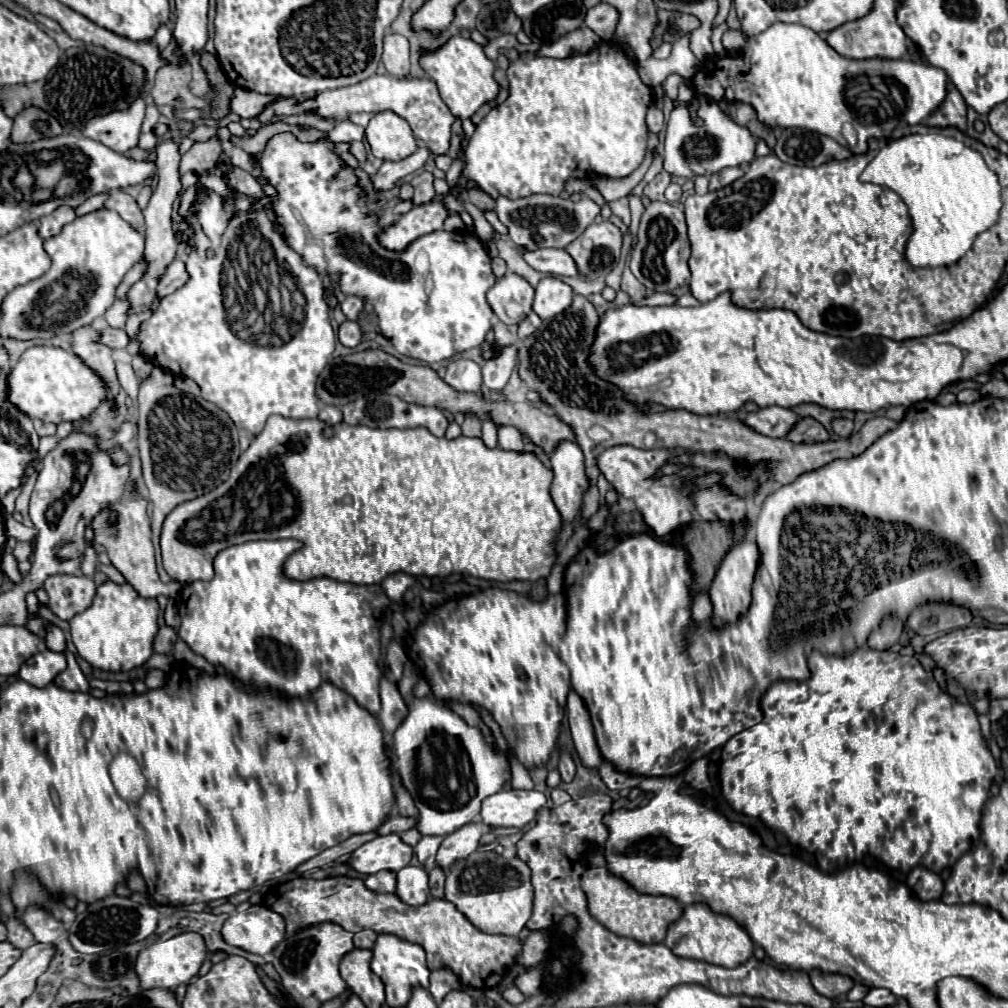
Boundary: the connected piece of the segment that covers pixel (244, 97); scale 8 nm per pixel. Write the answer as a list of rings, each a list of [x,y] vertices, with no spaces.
[[[236,86],[229,105],[231,105],[231,111],[237,113],[239,117],[253,119],[273,99],[275,99],[273,95],[259,95],[257,92]]]

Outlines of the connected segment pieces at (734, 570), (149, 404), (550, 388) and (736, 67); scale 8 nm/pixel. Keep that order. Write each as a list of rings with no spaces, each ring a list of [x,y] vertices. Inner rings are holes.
[[[751,541],[737,543],[733,549],[729,549],[725,559],[721,561],[721,565],[715,573],[715,579],[709,587],[709,597],[711,597],[711,603],[713,603],[711,621],[713,621],[715,627],[735,623],[745,613],[745,591],[751,591],[753,575],[757,571],[757,561],[759,561],[759,551],[757,551],[757,545],[751,543]]]
[[[161,367],[151,371],[151,377],[139,387],[139,431],[137,445],[143,463],[143,483],[147,487],[147,499],[151,503],[151,527],[153,545],[157,557],[157,571],[161,581],[171,577],[165,573],[159,555],[159,533],[163,519],[185,501],[191,501],[203,493],[213,491],[221,481],[229,477],[231,467],[239,459],[239,435],[237,427],[223,409],[205,401],[181,393],[173,385],[173,375]]]
[[[575,297],[571,309],[553,319],[543,321],[539,331],[525,341],[519,343],[519,375],[527,383],[527,387],[535,389],[545,403],[551,405],[551,411],[569,423],[577,435],[577,445],[581,447],[585,455],[585,467],[587,467],[587,477],[591,481],[589,491],[583,497],[583,511],[581,511],[581,521],[576,525],[574,533],[569,541],[558,548],[557,561],[546,579],[547,588],[550,594],[561,593],[564,585],[563,571],[568,563],[585,546],[590,536],[590,531],[584,524],[593,513],[599,509],[599,491],[597,491],[597,457],[601,455],[607,445],[633,445],[639,449],[693,449],[693,451],[723,451],[727,457],[755,465],[759,461],[769,463],[769,477],[779,481],[781,485],[793,483],[799,475],[813,471],[817,467],[827,465],[829,461],[837,457],[855,457],[861,455],[869,445],[873,445],[881,435],[897,427],[897,421],[891,421],[887,417],[873,417],[869,419],[857,433],[853,433],[847,439],[837,439],[837,441],[825,441],[817,445],[793,445],[789,439],[771,439],[765,435],[759,435],[751,427],[743,425],[735,417],[727,417],[723,413],[717,415],[695,415],[689,411],[669,411],[659,405],[649,405],[647,413],[641,407],[631,405],[629,401],[623,399],[621,391],[599,379],[589,363],[589,349],[595,339],[595,327],[599,323],[599,315],[595,307],[589,303],[587,297]],[[593,427],[605,429],[609,433],[609,441],[597,441],[589,437],[589,431]]]
[[[775,23],[765,33],[753,35],[745,39],[743,53],[725,53],[725,55],[713,55],[711,59],[705,59],[701,65],[701,79],[699,79],[699,67],[695,75],[689,79],[689,85],[693,89],[693,101],[689,103],[689,115],[695,125],[701,125],[701,119],[697,117],[697,101],[699,97],[711,97],[713,101],[741,101],[751,105],[757,111],[757,119],[769,127],[769,129],[809,129],[827,137],[833,137],[837,143],[845,145],[845,139],[841,137],[841,125],[851,123],[857,131],[857,145],[851,147],[851,153],[865,153],[867,151],[867,139],[869,137],[891,137],[891,131],[897,127],[897,121],[905,121],[907,125],[923,123],[929,113],[933,113],[947,95],[947,83],[949,77],[945,71],[915,63],[909,59],[865,59],[865,61],[853,61],[847,57],[841,57],[833,47],[821,39],[819,33],[813,33],[813,29],[803,25],[789,25],[789,23]]]

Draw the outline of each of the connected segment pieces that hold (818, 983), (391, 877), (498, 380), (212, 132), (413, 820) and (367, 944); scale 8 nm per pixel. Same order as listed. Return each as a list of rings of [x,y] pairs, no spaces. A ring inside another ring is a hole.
[[[809,971],[809,977],[811,977],[811,983],[813,987],[825,995],[825,997],[831,997],[831,999],[837,999],[837,997],[845,997],[851,987],[855,985],[855,981],[851,977],[845,977],[841,973],[823,973],[823,971]]]
[[[375,873],[373,877],[367,877],[365,879],[365,885],[371,889],[371,891],[377,891],[377,893],[393,893],[395,887],[397,887],[397,881],[395,881],[395,873]]]
[[[505,345],[499,349],[497,357],[491,357],[483,365],[483,385],[487,389],[503,389],[509,381],[509,375],[517,363],[517,347]]]
[[[196,125],[189,137],[195,141],[207,141],[211,137],[218,135],[217,127],[207,125]]]
[[[393,815],[389,817],[377,831],[381,835],[389,835],[389,833],[403,833],[411,827],[417,825],[417,817],[403,817],[403,815]]]
[[[369,929],[359,931],[359,933],[353,935],[353,943],[355,943],[355,947],[359,947],[359,949],[371,949],[373,943],[375,943],[375,939],[377,939],[377,933],[375,933],[375,931],[369,931]]]

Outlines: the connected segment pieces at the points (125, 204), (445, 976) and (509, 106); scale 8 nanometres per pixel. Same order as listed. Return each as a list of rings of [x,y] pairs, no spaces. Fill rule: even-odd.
[[[113,189],[113,193],[109,195],[105,207],[117,211],[117,213],[119,213],[125,221],[129,221],[133,227],[137,227],[137,229],[145,229],[143,213],[141,213],[137,201],[135,201],[131,195],[127,195],[127,193],[119,191],[119,189]]]
[[[435,969],[431,971],[431,995],[437,1003],[443,1001],[443,997],[449,993],[449,991],[463,991],[463,983],[459,981],[459,977],[451,971],[451,969]]]
[[[601,41],[587,53],[573,53],[565,59],[541,57],[537,53],[521,53],[509,63],[509,97],[505,103],[495,105],[481,123],[475,125],[475,133],[465,147],[463,171],[459,183],[475,183],[477,189],[497,199],[499,195],[509,199],[529,197],[535,193],[559,195],[569,179],[581,179],[581,175],[627,177],[645,159],[647,153],[647,125],[645,113],[653,99],[653,89],[647,87],[633,59],[613,41]]]

